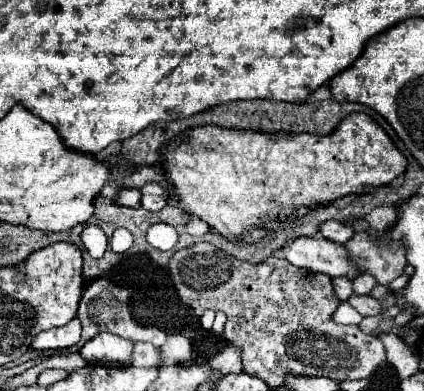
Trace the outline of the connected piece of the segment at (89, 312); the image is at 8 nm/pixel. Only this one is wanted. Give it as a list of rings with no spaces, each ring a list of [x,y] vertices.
[[[94,279],[82,293],[80,297],[80,309],[78,309],[78,319],[82,323],[82,341],[80,345],[88,343],[94,335],[108,331],[132,341],[150,341],[156,347],[162,347],[166,343],[166,333],[158,327],[144,327],[140,323],[136,323],[136,319],[132,317],[132,309],[130,309],[130,291],[124,287],[114,285],[108,279]]]

